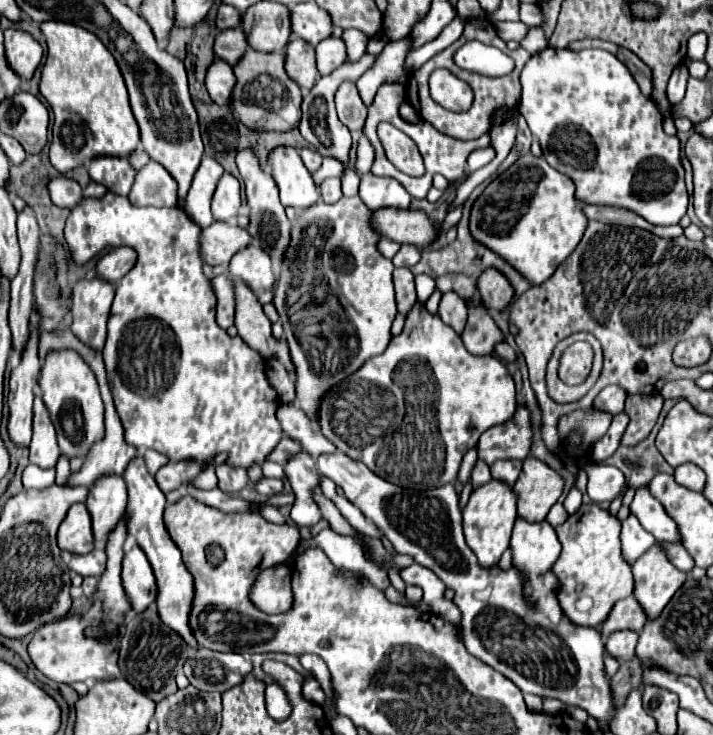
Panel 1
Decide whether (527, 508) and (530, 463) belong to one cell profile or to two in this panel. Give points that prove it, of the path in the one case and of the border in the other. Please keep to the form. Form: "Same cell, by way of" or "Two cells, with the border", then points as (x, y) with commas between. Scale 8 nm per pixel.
Same cell, by way of (537, 493)

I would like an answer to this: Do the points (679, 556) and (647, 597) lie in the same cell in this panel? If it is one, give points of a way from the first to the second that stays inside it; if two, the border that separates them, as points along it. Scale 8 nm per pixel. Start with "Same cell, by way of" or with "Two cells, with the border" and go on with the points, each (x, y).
Two cells, with the border (658, 543), (663, 547), (672, 564), (680, 571), (683, 571), (683, 573), (689, 575)

